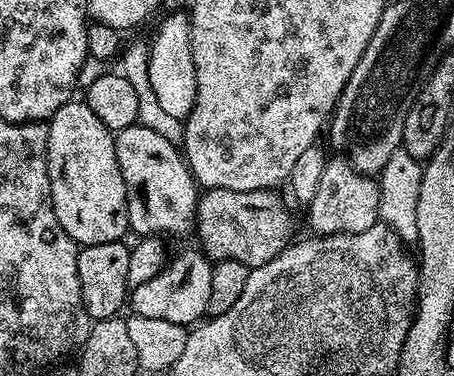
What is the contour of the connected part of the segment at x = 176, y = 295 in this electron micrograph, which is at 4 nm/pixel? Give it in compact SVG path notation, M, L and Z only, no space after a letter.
M195 249L182 251L158 272L158 276L154 276L154 280L146 280L146 284L131 291L132 314L154 316L157 320L170 320L170 324L186 327L199 323L208 314L213 263L203 249Z

